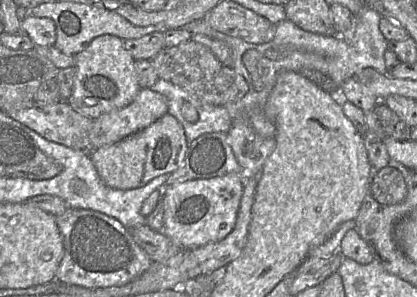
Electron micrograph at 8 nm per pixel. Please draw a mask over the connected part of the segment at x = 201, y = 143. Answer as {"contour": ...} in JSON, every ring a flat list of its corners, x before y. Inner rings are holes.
{"contour":[[213,132,201,135,188,145,184,164,168,175,166,186,176,182,194,179,210,179,228,174,238,174,243,178,243,169,227,141,227,133]]}

